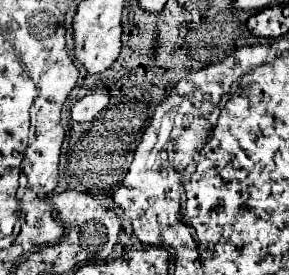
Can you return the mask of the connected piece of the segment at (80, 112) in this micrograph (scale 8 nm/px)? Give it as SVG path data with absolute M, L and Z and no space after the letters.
M97 93L85 95L83 99L79 99L73 109L71 109L71 119L77 123L87 123L93 121L93 117L97 115Z

